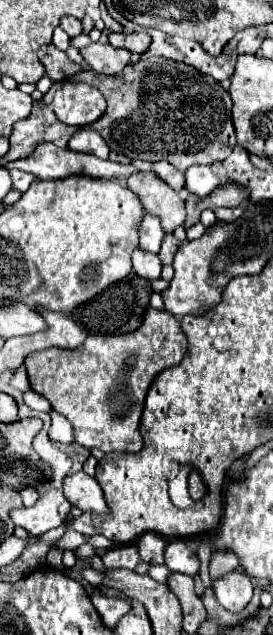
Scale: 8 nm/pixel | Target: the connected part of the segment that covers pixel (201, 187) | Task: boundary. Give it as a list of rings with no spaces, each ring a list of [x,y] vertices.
[[[193,165],[191,169],[185,171],[185,189],[189,193],[197,193],[201,197],[207,197],[211,191],[215,191],[217,187],[225,185],[223,179],[219,179],[211,167],[203,167],[203,165]]]

